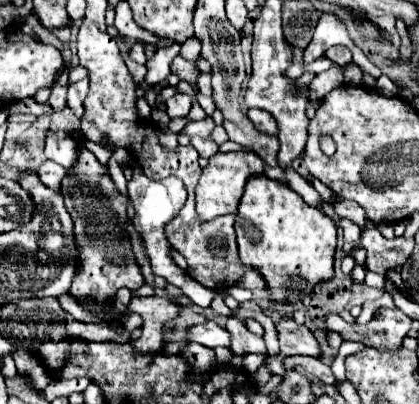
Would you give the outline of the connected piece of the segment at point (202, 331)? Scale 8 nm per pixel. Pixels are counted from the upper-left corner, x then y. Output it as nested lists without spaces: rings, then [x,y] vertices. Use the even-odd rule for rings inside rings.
[[[205,322],[205,324],[197,324],[197,326],[189,326],[187,328],[187,340],[191,342],[199,342],[207,348],[217,348],[217,346],[229,346],[231,338],[229,332],[225,328],[221,328],[215,322]]]

